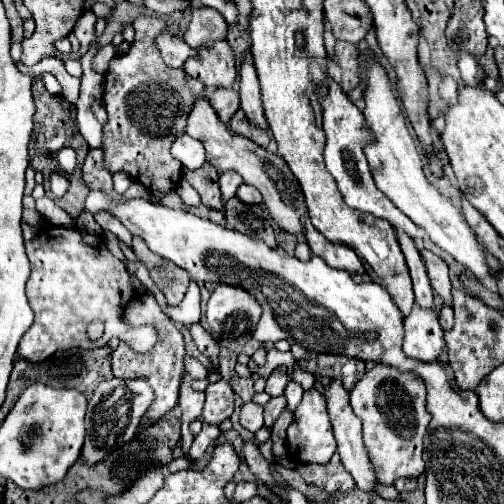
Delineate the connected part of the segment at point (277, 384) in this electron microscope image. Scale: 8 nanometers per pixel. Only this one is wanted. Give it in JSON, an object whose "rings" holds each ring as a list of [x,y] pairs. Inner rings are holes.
{"rings":[[[279,366],[271,372],[271,376],[267,378],[267,386],[265,386],[265,392],[269,396],[281,396],[285,386],[287,386],[287,374],[285,374],[285,366]]]}

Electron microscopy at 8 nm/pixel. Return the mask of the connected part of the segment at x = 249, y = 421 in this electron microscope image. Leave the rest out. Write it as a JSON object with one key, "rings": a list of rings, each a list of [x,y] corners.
{"rings":[[[247,402],[241,408],[241,426],[249,432],[257,432],[263,428],[263,406],[255,402]]]}

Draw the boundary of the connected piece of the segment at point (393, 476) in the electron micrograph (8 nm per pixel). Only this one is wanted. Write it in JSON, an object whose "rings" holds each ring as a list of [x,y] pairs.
{"rings":[[[375,364],[373,370],[369,370],[351,390],[351,408],[362,422],[363,442],[381,484],[393,484],[399,478],[421,476],[425,472],[423,438],[431,422],[431,414],[425,408],[423,378],[387,364]]]}

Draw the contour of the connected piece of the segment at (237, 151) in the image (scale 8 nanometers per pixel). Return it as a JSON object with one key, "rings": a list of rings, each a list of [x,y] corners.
{"rings":[[[199,100],[193,112],[189,114],[187,134],[203,142],[207,160],[219,174],[233,170],[243,176],[245,184],[253,184],[255,188],[259,188],[259,192],[263,194],[265,206],[271,210],[271,216],[283,230],[293,232],[293,234],[301,232],[301,218],[307,214],[307,208],[303,204],[303,192],[301,192],[297,178],[289,170],[287,162],[279,154],[273,154],[257,146],[253,140],[247,140],[241,134],[235,134],[227,124],[219,120],[217,112],[211,108],[207,100]]]}

